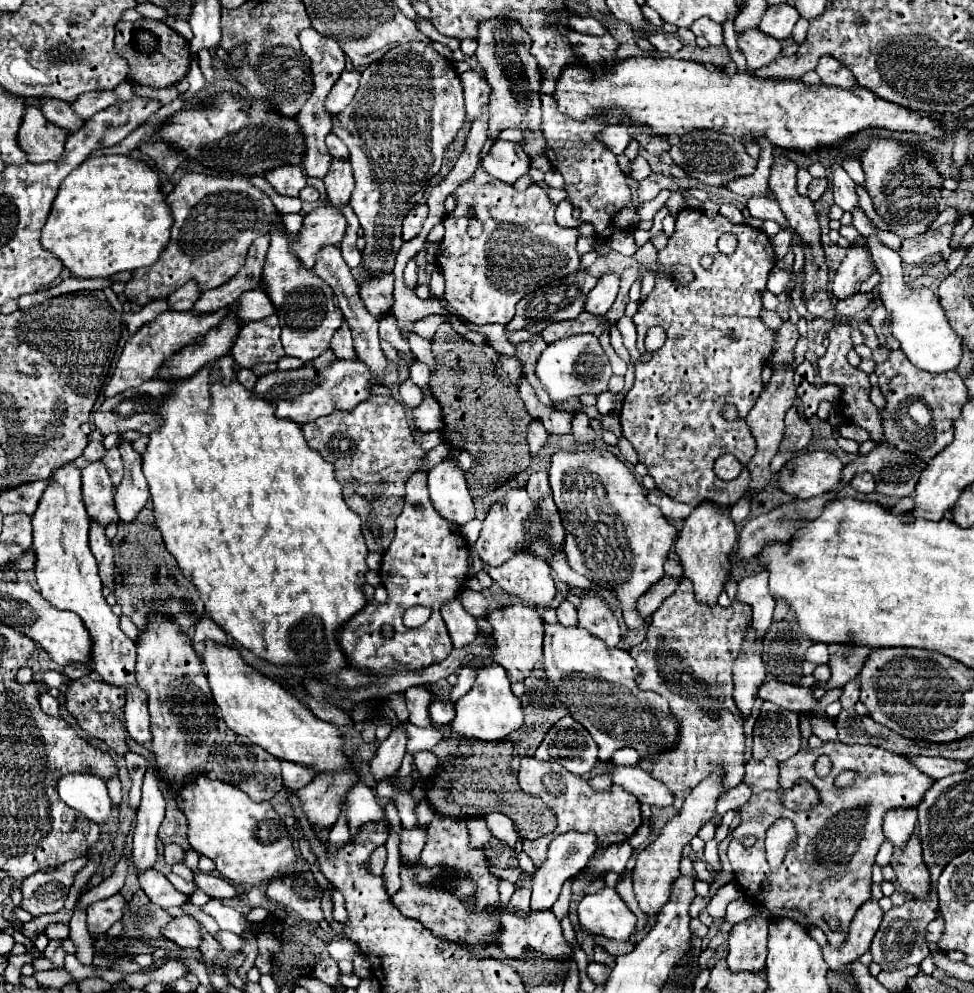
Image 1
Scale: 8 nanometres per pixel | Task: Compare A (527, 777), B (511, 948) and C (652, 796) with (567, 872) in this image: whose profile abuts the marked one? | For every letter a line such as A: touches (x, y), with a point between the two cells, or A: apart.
A: touches (580, 832)
B: touches (530, 903)
C: apart

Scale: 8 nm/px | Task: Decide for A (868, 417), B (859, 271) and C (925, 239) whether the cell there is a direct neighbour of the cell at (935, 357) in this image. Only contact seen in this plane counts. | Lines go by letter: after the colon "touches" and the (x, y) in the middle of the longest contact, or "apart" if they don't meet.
A: apart
B: touches (870, 251)
C: touches (901, 260)

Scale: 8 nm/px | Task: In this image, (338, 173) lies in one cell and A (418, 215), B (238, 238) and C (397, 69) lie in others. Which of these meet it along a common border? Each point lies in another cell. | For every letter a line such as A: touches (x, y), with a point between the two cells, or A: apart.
A: apart
B: apart
C: touches (354, 180)

